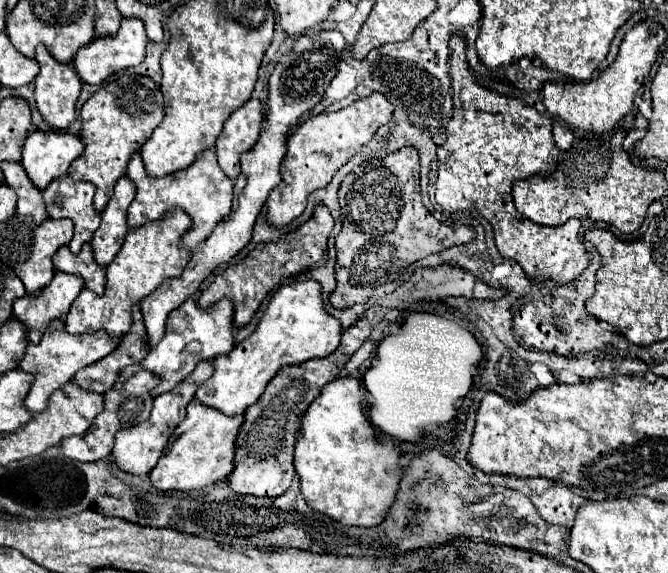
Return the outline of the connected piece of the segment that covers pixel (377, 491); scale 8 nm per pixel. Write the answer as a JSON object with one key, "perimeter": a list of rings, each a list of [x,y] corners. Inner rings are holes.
{"perimeter":[[[337,378],[323,386],[321,396],[317,396],[311,406],[307,408],[297,444],[295,444],[295,470],[299,474],[301,492],[305,502],[325,516],[345,524],[345,526],[377,526],[383,522],[389,506],[395,500],[395,492],[401,480],[401,466],[399,466],[399,448],[393,440],[381,442],[373,424],[367,418],[367,404],[357,378]]]}

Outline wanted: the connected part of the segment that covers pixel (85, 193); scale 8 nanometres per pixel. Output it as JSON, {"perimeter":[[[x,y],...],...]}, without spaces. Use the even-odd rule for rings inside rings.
{"perimeter":[[[61,176],[53,180],[45,190],[41,190],[41,194],[49,218],[73,220],[75,234],[73,240],[69,242],[69,250],[77,254],[85,242],[91,242],[101,222],[101,216],[93,210],[93,194],[95,194],[93,184],[73,182],[69,176]]]}

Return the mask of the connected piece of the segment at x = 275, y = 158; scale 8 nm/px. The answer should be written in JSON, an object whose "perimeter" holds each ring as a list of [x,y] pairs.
{"perimeter":[[[309,32],[295,40],[293,50],[281,56],[279,64],[275,66],[271,78],[269,78],[269,116],[267,126],[263,126],[259,142],[255,148],[245,152],[241,156],[241,174],[233,186],[235,198],[233,198],[233,210],[225,220],[221,220],[211,236],[193,250],[189,264],[185,266],[183,274],[179,278],[165,280],[153,294],[149,294],[145,300],[141,300],[141,314],[147,328],[147,342],[149,350],[163,338],[165,334],[165,320],[169,312],[179,308],[189,296],[193,296],[201,282],[221,264],[229,262],[239,250],[247,246],[251,240],[253,224],[263,210],[269,192],[279,186],[281,174],[279,164],[285,156],[285,140],[289,130],[301,120],[301,116],[309,110],[313,110],[319,100],[323,98],[323,92],[327,90],[331,78],[337,74],[337,64],[341,62],[341,54],[345,48],[345,38],[341,32]]]}

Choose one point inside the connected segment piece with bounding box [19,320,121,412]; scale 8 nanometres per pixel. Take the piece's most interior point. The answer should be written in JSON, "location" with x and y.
{"location":[54,361]}

